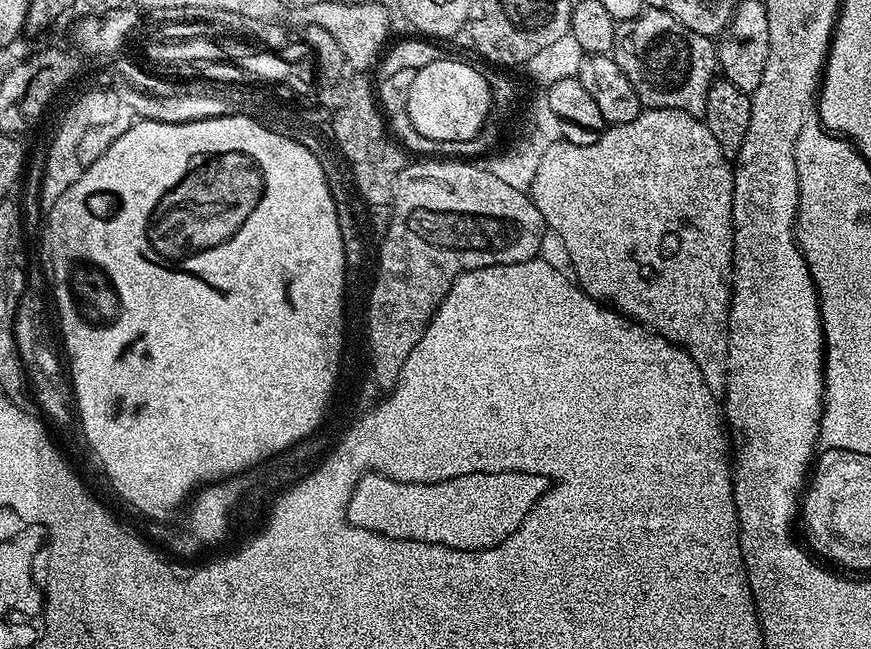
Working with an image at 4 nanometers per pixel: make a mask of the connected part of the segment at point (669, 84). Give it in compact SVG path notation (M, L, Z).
M645 7L633 20L617 23L611 58L638 94L641 105L650 108L681 108L703 117L712 81L718 76L718 48L713 37L695 33L663 7Z

